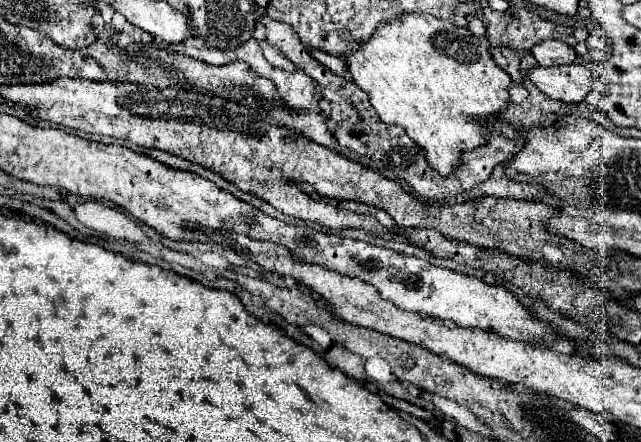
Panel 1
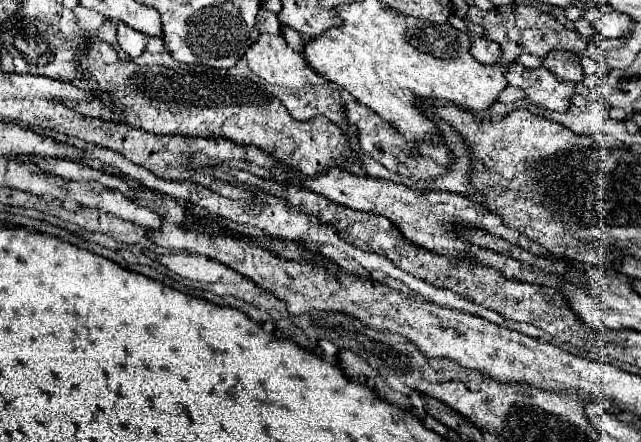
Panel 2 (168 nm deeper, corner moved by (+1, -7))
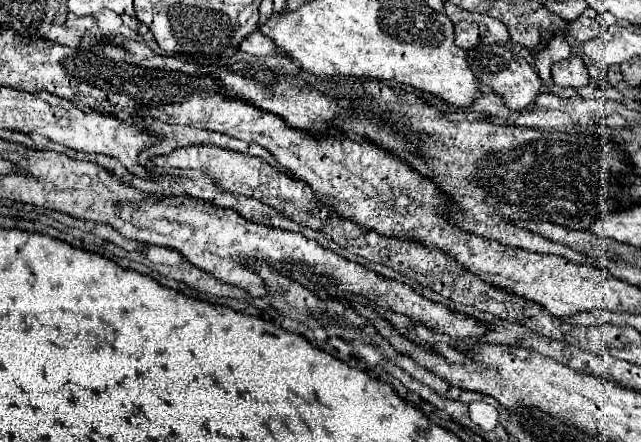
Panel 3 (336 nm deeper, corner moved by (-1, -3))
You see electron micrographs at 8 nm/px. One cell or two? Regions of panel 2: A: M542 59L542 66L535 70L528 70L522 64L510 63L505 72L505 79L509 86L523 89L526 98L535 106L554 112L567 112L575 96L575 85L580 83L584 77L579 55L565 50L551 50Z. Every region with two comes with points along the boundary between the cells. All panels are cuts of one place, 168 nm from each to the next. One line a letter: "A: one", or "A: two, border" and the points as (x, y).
A: two, border (542, 64), (558, 78), (567, 79), (575, 84)

